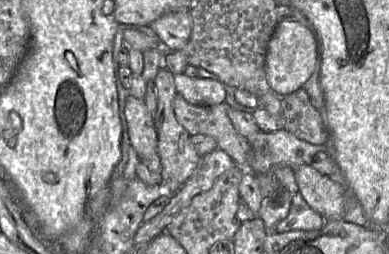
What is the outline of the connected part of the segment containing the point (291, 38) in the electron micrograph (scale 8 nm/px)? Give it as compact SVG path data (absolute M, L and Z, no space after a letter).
M293 18L279 21L266 50L265 72L272 90L287 95L300 89L312 75L317 61L317 38L307 26Z

